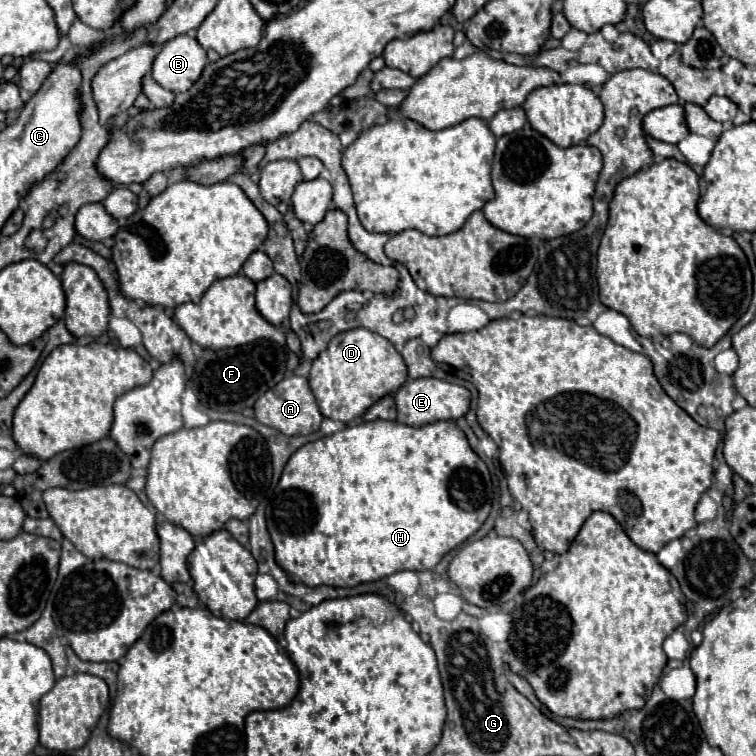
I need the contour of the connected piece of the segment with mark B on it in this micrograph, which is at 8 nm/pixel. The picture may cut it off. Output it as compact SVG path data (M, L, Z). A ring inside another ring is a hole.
M180 34L168 40L156 54L152 64L154 80L172 92L184 92L200 78L204 66L208 64L206 50L196 38Z

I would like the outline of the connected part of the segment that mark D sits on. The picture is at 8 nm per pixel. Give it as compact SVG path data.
M354 328L330 340L328 348L312 362L308 380L322 416L348 424L360 418L380 398L394 394L408 380L408 372L404 358L386 338L366 328Z

